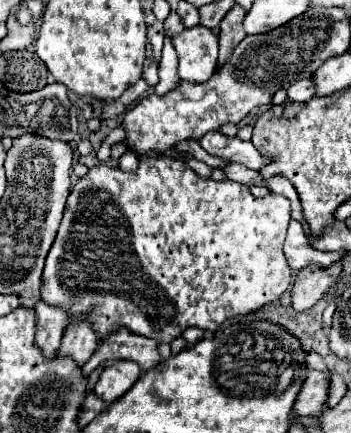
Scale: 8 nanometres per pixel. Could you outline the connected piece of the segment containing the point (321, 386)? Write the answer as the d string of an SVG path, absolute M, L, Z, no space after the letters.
M308 371L304 389L300 391L300 397L296 401L296 415L306 417L306 415L322 413L328 401L328 389L330 389L328 371Z

